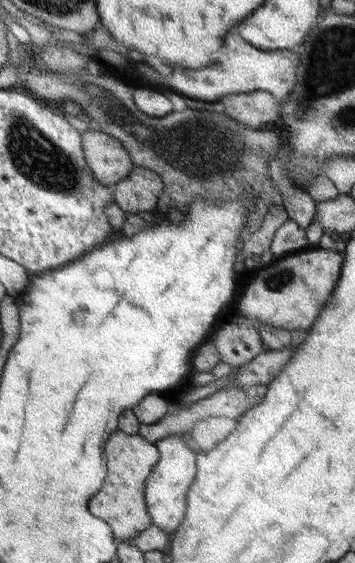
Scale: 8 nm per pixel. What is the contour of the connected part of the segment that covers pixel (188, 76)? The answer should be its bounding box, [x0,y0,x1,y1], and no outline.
[132,31,300,102]

